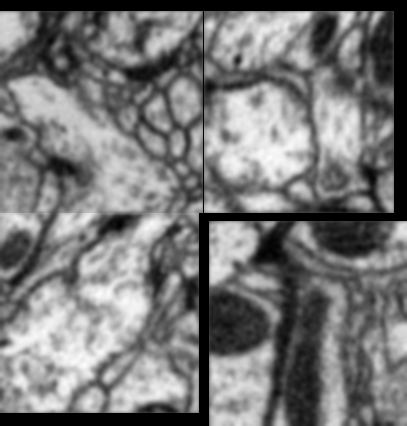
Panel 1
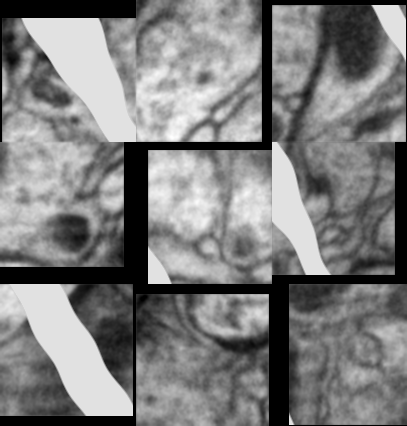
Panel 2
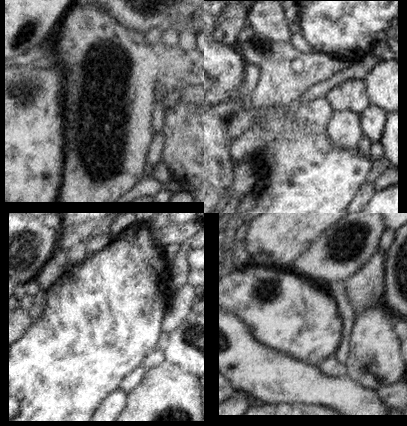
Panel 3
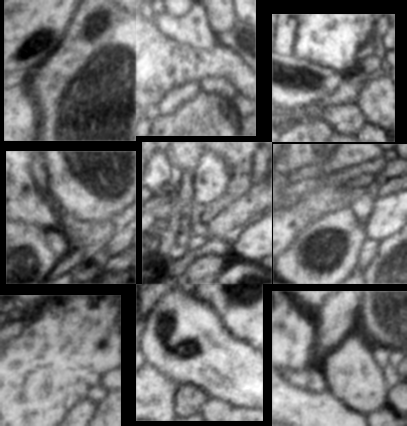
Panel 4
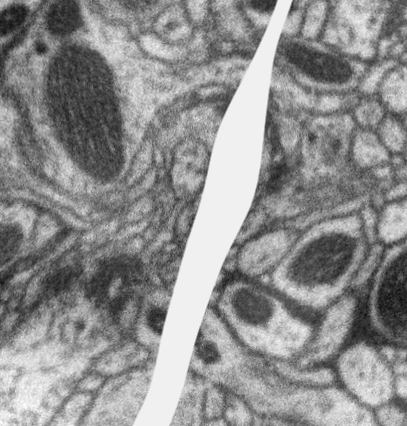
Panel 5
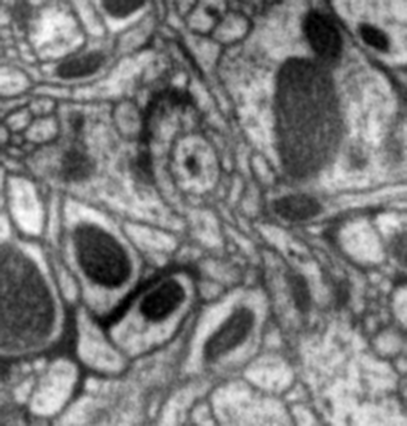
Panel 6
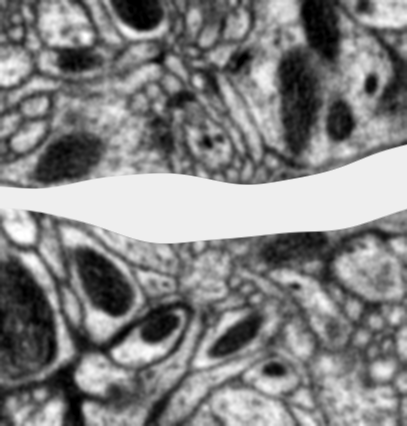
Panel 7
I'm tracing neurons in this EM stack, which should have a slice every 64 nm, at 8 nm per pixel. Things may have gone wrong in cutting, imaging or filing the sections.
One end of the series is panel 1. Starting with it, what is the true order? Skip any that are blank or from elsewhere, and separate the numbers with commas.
1, 2, 3, 4, 5, 6, 7

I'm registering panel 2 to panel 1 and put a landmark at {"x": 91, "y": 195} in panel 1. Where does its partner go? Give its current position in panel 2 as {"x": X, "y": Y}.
{"x": 6, "y": 172}

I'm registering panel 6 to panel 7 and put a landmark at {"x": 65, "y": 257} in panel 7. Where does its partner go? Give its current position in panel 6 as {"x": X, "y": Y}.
{"x": 68, "y": 242}

